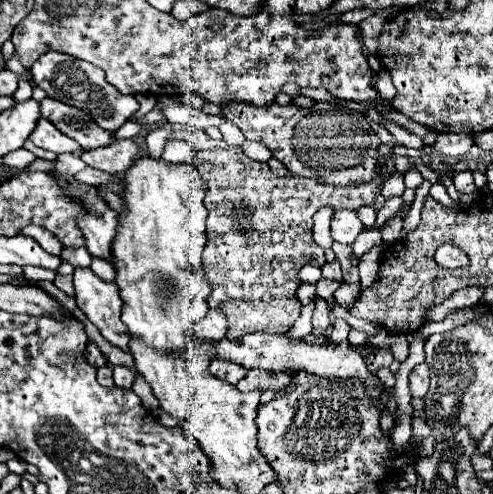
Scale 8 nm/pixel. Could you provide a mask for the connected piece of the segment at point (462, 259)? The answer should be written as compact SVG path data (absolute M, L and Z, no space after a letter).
M447 243L437 249L437 263L445 269L457 269L457 267L467 267L469 259L459 247Z

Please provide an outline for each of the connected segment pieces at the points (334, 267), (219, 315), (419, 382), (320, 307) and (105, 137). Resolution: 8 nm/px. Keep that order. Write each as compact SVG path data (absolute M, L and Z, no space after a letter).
M333 261L333 263L325 263L321 269L323 269L323 277L327 277L327 279L335 279L335 281L343 281L341 265L339 265L337 261Z
M211 309L195 327L191 327L191 335L195 339L209 339L209 341L221 341L227 333L227 319L225 313L219 309Z
M427 363L417 365L409 375L409 389L413 397L423 397L427 393L429 381L427 381Z
M317 297L317 307L315 307L315 313L313 313L313 331L311 331L313 337L325 337L327 335L327 329L331 325L329 313L330 307L327 305L327 301Z
M45 97L39 105L41 105L41 117L51 121L67 137L75 139L85 151L105 147L113 139L113 133L95 125L89 115L85 115L83 111L79 111L75 107L69 107L65 103L61 103L57 99L49 99L49 97Z

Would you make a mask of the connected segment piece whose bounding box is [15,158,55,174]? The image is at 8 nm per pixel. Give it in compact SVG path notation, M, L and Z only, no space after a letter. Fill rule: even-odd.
M36 158L35 161L33 161L33 163L25 170L23 171L15 171L17 174L21 173L21 172L25 172L25 171L42 171L42 172L50 172L53 171L55 169L55 162L54 161L49 161L46 159L42 159L42 158Z

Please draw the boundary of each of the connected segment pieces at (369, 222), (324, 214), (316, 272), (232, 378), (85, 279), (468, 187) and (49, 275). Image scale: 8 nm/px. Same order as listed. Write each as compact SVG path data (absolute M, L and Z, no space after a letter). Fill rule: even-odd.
M363 205L363 207L359 207L359 209L357 209L357 215L359 215L361 223L365 225L365 229L373 229L373 227L375 227L377 211L375 211L373 207L367 207L367 205Z
M323 207L313 215L313 239L319 243L323 249L329 249L333 245L329 223L333 217L333 207Z
M303 265L303 269L299 271L299 279L303 283L317 283L321 279L321 269L313 265Z
M215 359L215 361L211 361L211 373L231 385L237 385L245 377L247 369L237 363L229 363L225 359Z
M75 267L73 277L77 307L85 311L87 319L99 327L109 343L129 351L127 327L121 321L123 301L119 297L119 287L113 281L103 281L89 267Z
M469 171L455 173L453 185L455 185L455 189L457 189L459 193L463 193L463 195L471 195L471 193L477 191L477 189L475 189L475 183L473 183L473 175L471 175Z
M23 267L25 269L25 277L31 281L53 281L55 279L55 271L47 271L43 267Z

